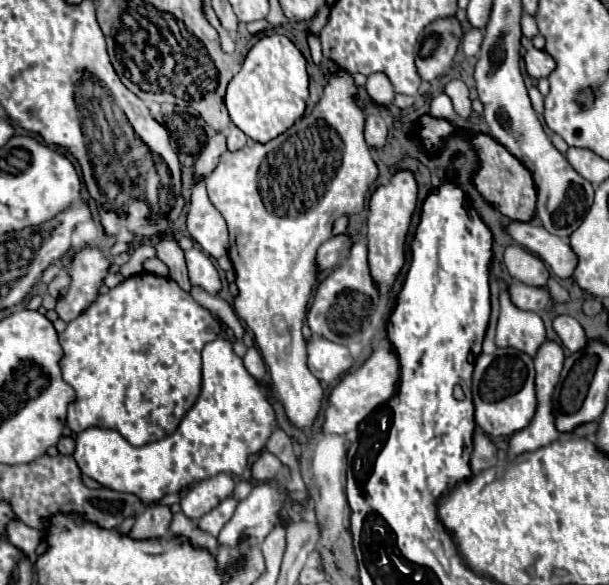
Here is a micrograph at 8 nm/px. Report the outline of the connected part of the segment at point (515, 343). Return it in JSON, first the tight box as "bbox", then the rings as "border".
{"bbox":[495,283,547,357],"border":[[[501,283],[499,301],[501,315],[495,335],[497,347],[515,347],[519,351],[525,351],[529,357],[535,357],[537,349],[547,341],[543,319],[533,311],[513,307],[505,283]]]}

